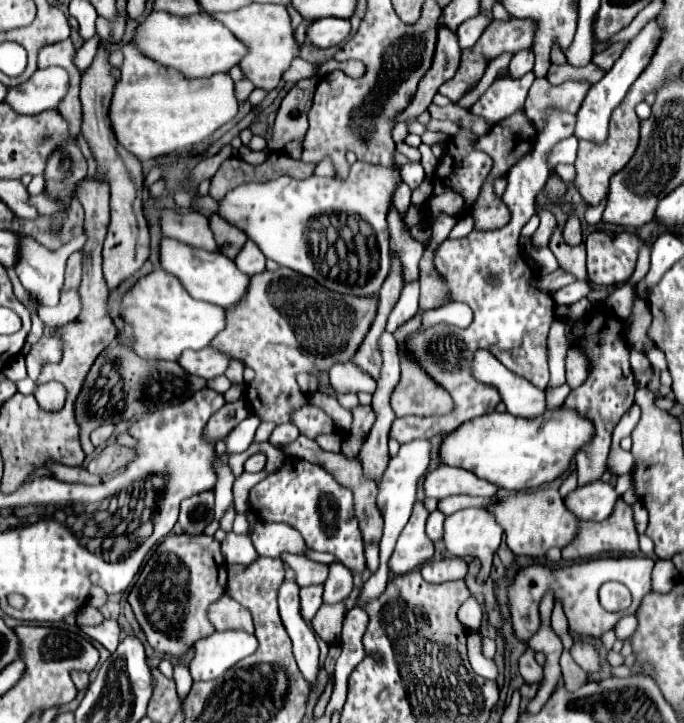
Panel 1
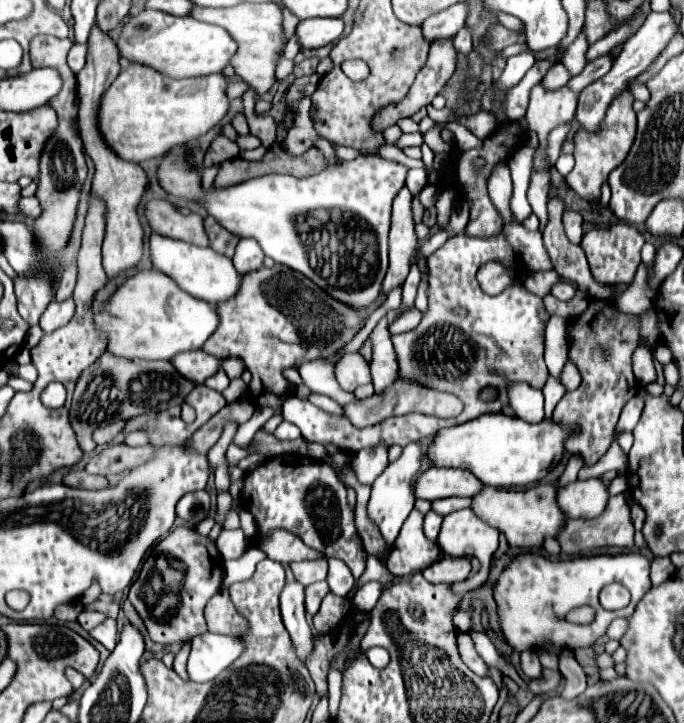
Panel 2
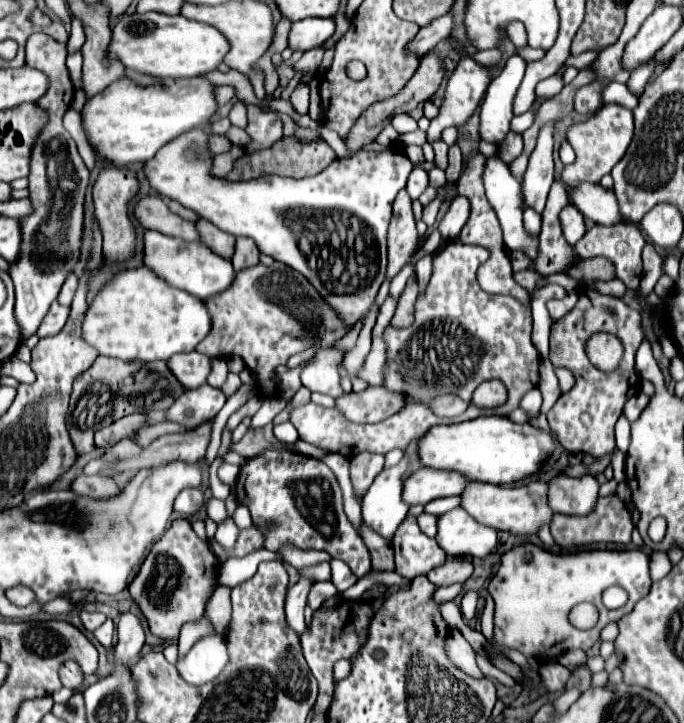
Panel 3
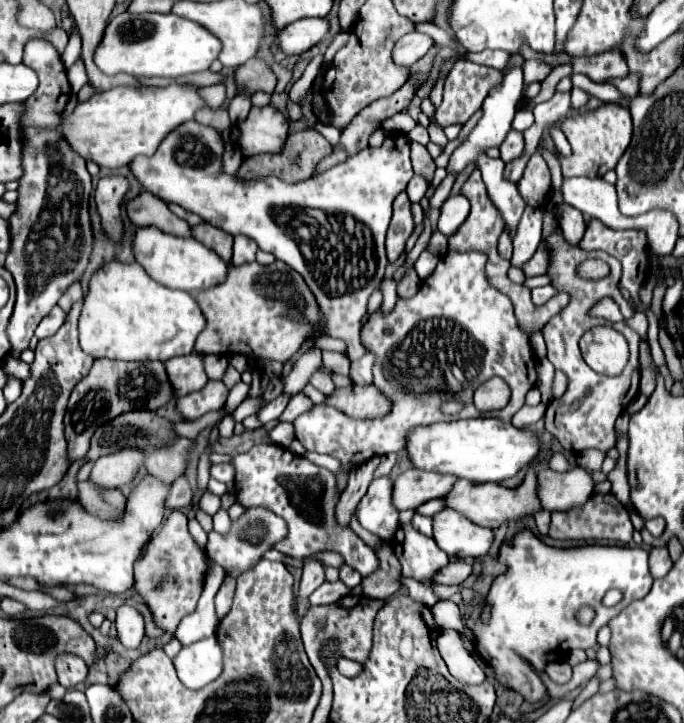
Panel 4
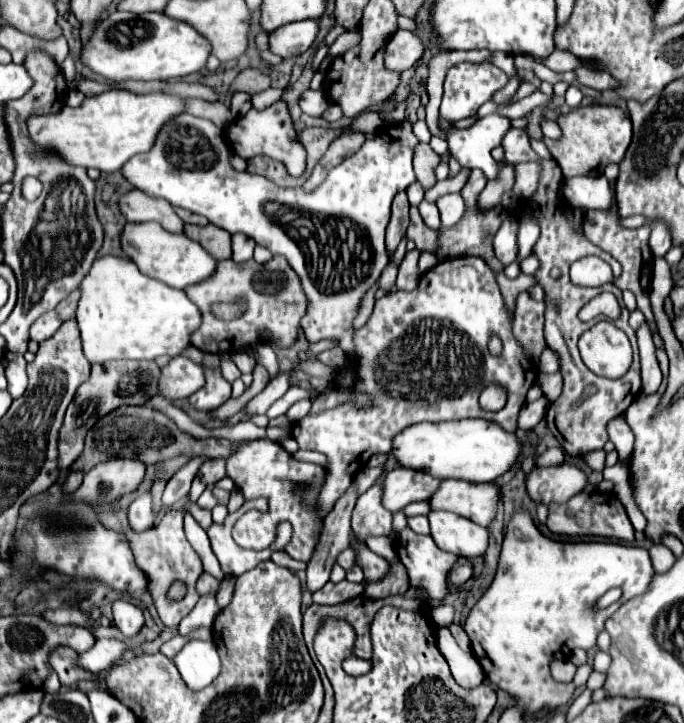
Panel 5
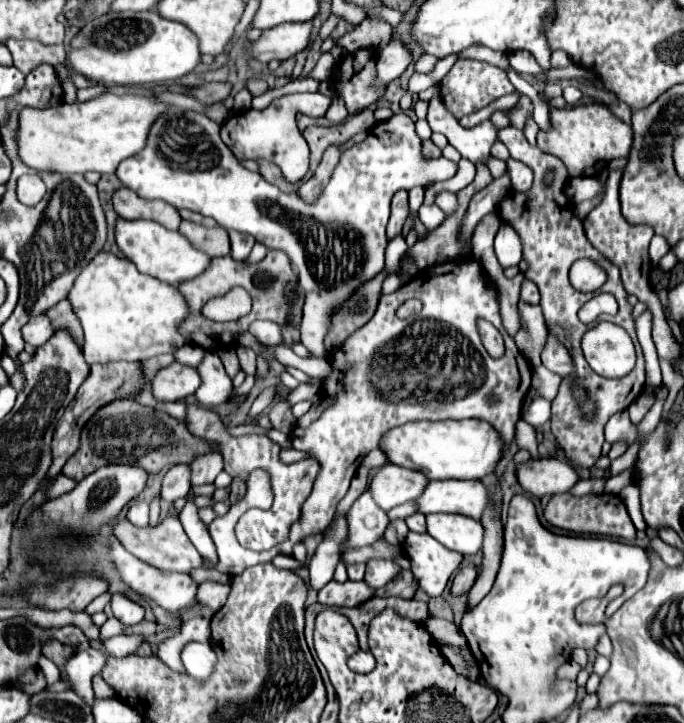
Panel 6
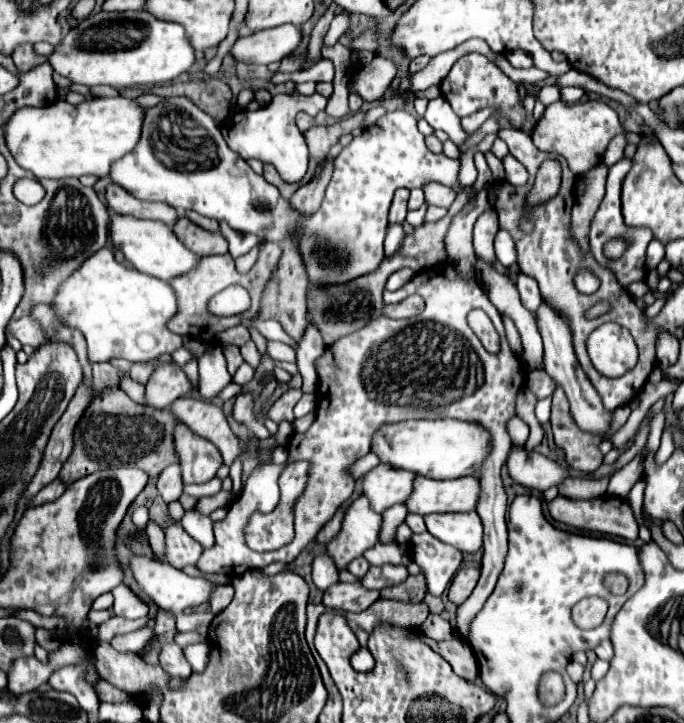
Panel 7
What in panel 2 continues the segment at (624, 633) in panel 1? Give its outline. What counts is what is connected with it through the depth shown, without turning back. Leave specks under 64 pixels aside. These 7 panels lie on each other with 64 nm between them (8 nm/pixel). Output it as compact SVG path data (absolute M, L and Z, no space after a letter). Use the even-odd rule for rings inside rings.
M616 618L616 620L610 624L610 628L608 628L606 634L608 634L612 640L620 640L626 630L628 630L628 620L626 620L626 618Z

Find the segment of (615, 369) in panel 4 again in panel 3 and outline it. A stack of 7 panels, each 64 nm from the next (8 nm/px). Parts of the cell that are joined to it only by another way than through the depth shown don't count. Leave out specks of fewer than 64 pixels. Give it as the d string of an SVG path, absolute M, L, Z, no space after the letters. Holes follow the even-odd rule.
M596 334L588 340L586 352L600 370L612 370L622 356L622 344L612 334Z

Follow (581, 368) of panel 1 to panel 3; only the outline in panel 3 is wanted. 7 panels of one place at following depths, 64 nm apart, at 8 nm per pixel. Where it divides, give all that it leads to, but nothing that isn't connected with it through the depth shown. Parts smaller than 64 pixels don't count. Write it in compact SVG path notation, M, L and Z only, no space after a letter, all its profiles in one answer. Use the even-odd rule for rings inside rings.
M556 368L556 376L560 380L562 392L568 392L574 386L574 374L568 368Z

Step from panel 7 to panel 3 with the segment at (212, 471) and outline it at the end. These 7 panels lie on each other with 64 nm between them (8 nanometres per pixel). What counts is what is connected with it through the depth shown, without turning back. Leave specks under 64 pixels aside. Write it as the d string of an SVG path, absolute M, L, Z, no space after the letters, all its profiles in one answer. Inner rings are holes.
M222 464L220 470L218 470L220 480L222 480L224 484L228 484L228 486L234 486L234 484L236 484L238 474L240 474L240 468L234 466L234 464Z

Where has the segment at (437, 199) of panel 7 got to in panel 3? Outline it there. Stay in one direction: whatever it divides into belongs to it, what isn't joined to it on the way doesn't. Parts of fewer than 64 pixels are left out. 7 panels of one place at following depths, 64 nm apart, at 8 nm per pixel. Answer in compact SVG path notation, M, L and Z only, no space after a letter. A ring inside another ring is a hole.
M456 196L452 200L452 204L448 206L442 222L440 222L440 234L444 236L444 240L456 240L460 230L464 228L464 224L468 222L470 216L470 204L464 196Z

